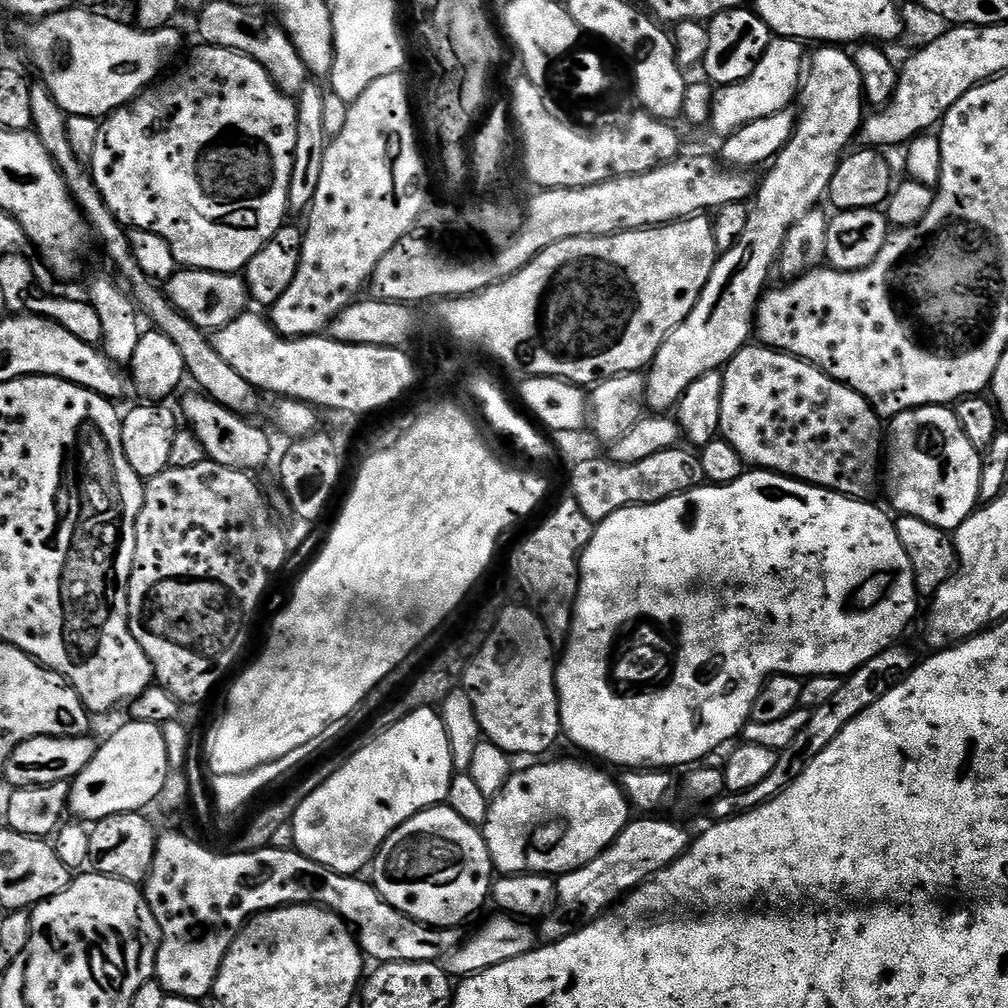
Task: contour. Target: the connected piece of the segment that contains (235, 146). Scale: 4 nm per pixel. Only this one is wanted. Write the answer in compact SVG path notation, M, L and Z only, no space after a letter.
M212 44L199 47L189 54L188 61L177 72L169 71L168 77L165 75L157 79L156 83L149 84L132 103L125 104L111 116L103 117L90 167L102 198L106 198L106 206L110 206L110 210L120 219L121 224L129 229L150 230L158 234L158 238L166 238L166 242L170 242L170 250L174 250L174 258L180 268L240 274L250 262L250 258L254 258L254 254L258 254L258 250L262 250L262 246L266 246L266 242L274 238L278 229L284 227L286 223L284 215L289 215L290 212L288 191L292 158L298 137L297 101L282 90L278 90L270 74L266 74L266 70L261 64L254 62L254 58L229 48L215 48Z

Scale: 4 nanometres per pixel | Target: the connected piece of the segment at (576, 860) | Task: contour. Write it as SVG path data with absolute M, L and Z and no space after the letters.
M552 760L549 764L536 762L533 768L513 771L506 786L491 801L488 821L482 826L484 841L492 855L495 871L500 874L542 872L563 874L589 864L616 843L618 834L630 822L630 805L624 789L604 772L587 768L576 760Z

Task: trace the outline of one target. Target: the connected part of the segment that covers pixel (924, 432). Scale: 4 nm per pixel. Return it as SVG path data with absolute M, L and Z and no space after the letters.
M928 405L922 408L912 409L910 411L903 412L902 414L893 417L891 419L890 428L886 430L886 481L884 484L884 492L888 494L891 506L897 511L899 515L910 516L916 518L922 518L924 522L928 522L931 525L938 526L947 532L954 532L960 528L962 522L966 520L970 515L975 512L980 497L981 486L981 466L983 464L983 455L975 450L971 445L970 440L966 437L966 434L962 431L962 426L958 423L958 418L955 411L948 406L943 405Z

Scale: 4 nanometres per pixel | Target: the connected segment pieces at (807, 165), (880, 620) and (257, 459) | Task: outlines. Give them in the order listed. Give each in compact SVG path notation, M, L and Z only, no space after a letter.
M820 46L817 49L813 56L811 53L810 67L803 77L802 87L798 93L798 104L804 109L799 109L800 121L796 125L796 132L788 145L776 155L776 159L771 161L764 181L761 184L759 181L750 204L746 230L742 230L742 238L738 238L736 245L717 259L694 310L690 310L687 318L673 330L666 342L662 342L658 354L647 369L647 407L653 413L664 414L675 409L676 403L682 398L682 394L686 394L686 390L690 390L693 382L698 382L702 374L723 369L725 364L732 361L734 354L738 354L741 348L749 343L754 332L756 307L760 305L760 297L769 287L768 275L777 267L780 251L786 242L786 234L790 234L790 226L794 226L798 218L813 211L819 205L816 204L819 200L825 199L830 178L834 178L834 170L849 151L848 143L851 140L855 141L860 135L860 126L866 119L866 101L862 74L858 74L856 61L849 53L847 56L844 53L847 51L840 46Z
M748 470L745 471L742 478L729 484L705 483L701 487L691 488L688 492L671 496L662 502L623 508L610 514L610 518L599 521L595 525L590 542L585 546L584 552L580 556L580 589L576 595L576 609L572 615L572 631L568 634L568 639L563 645L562 655L556 666L556 689L560 698L560 727L566 740L568 736L569 742L577 744L582 751L589 752L590 755L597 756L598 759L605 760L608 764L617 764L620 770L677 770L676 768L682 767L683 764L693 763L692 765L695 765L700 762L695 762L695 760L710 755L715 748L722 747L727 740L732 740L735 736L739 737L743 733L744 725L749 723L752 718L754 698L758 698L758 694L768 681L768 677L839 676L847 678L854 670L858 670L863 664L870 662L870 658L874 658L893 647L899 641L896 639L911 626L912 619L916 616L918 593L914 582L914 570L910 566L910 558L906 558L906 550L902 550L902 542L898 542L893 517L888 517L882 509L875 508L874 505L875 503L867 500L853 500L851 496L843 496L840 492L830 492L826 488L816 487L815 484L806 484L802 480L793 480L790 476L781 476L779 472Z
M195 394L196 396L188 396L184 400L184 416L188 419L187 427L198 438L198 442L202 442L205 457L214 462L218 462L222 466L230 466L239 472L249 474L255 473L255 468L264 468L268 464L268 459L272 456L272 440L259 428L258 425L252 424L251 419L239 416L237 412L230 411L226 406L222 406L218 402L214 402L210 397L203 394Z

